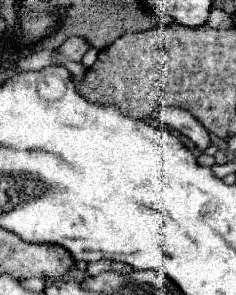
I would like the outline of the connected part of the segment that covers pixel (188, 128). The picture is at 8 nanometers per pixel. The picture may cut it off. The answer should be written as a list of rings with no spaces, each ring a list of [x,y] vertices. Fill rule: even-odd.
[[[163,106],[155,112],[155,118],[159,122],[179,130],[183,136],[191,138],[201,152],[205,152],[211,146],[211,138],[207,134],[207,130],[189,112],[181,110],[181,108],[173,108],[173,106]]]

